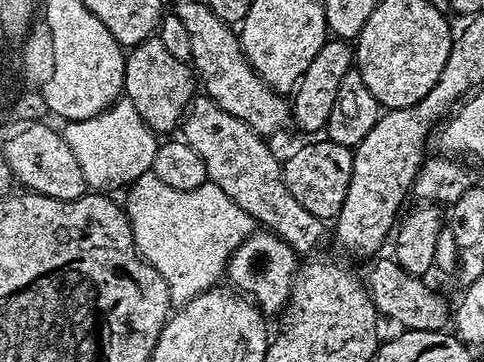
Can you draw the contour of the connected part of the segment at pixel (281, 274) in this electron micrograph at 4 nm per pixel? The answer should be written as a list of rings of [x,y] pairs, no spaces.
[[[267,229],[257,230],[246,237],[227,261],[226,278],[233,288],[239,289],[260,308],[261,312],[279,312],[287,304],[288,294],[292,291],[292,281],[298,270],[297,252],[288,243]]]

